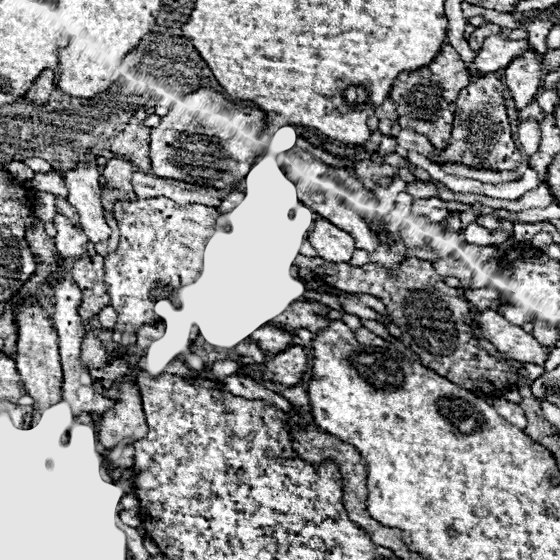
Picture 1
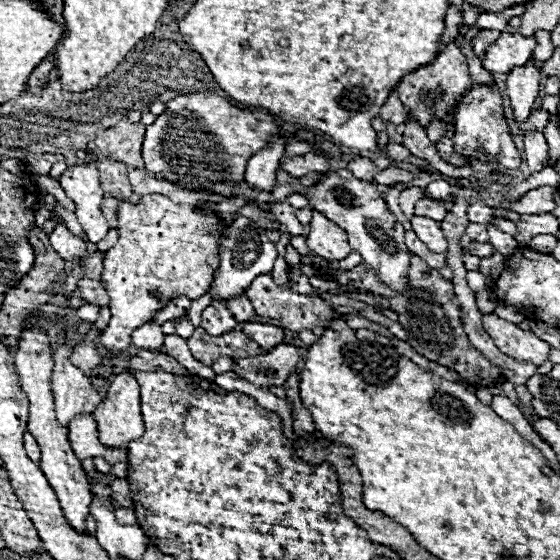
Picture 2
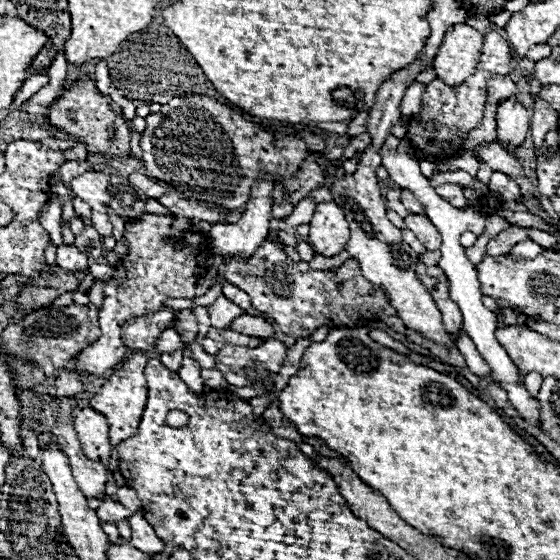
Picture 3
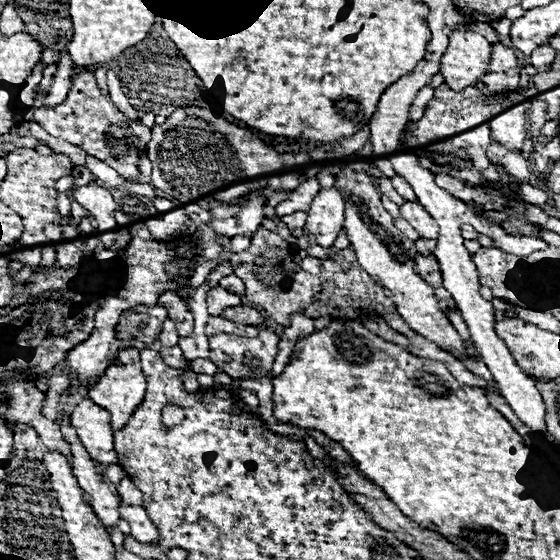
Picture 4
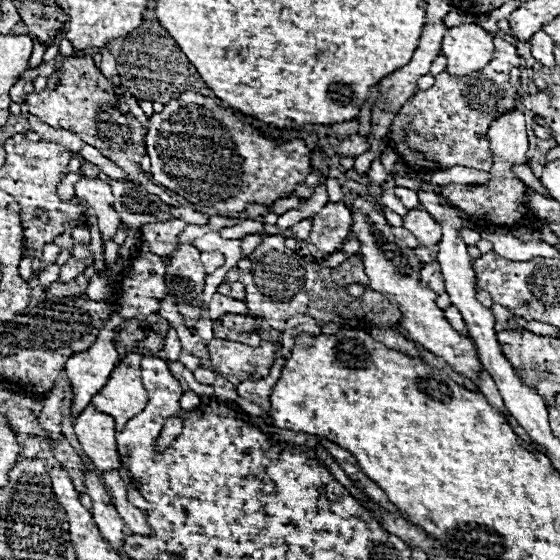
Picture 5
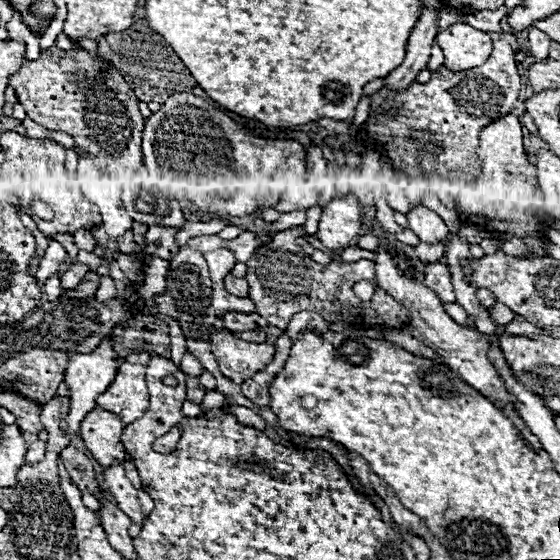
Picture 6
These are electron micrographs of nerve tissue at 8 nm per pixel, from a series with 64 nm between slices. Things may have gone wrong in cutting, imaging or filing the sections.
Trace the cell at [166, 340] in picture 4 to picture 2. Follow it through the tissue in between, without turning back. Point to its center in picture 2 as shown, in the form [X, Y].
[148, 337]

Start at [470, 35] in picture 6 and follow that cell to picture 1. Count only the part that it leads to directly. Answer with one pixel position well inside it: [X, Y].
[426, 100]

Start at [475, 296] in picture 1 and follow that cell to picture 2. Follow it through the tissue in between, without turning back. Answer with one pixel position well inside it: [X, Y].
[487, 302]

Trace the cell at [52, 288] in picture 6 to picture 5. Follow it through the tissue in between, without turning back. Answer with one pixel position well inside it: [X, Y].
[51, 275]

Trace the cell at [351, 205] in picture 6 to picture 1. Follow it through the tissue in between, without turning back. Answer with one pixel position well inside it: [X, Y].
[332, 245]

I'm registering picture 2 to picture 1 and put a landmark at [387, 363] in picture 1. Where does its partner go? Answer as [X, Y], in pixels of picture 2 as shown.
[384, 361]

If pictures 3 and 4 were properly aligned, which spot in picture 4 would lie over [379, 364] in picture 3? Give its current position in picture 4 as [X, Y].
[376, 357]

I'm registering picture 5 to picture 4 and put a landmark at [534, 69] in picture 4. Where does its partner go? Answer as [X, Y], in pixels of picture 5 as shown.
[531, 61]

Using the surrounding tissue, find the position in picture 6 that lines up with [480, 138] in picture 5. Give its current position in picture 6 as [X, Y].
[475, 138]

